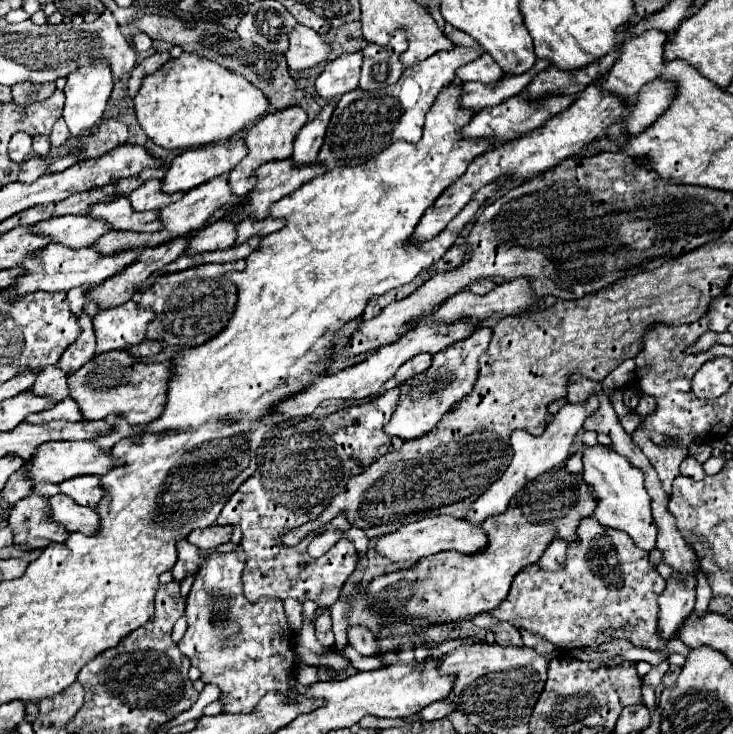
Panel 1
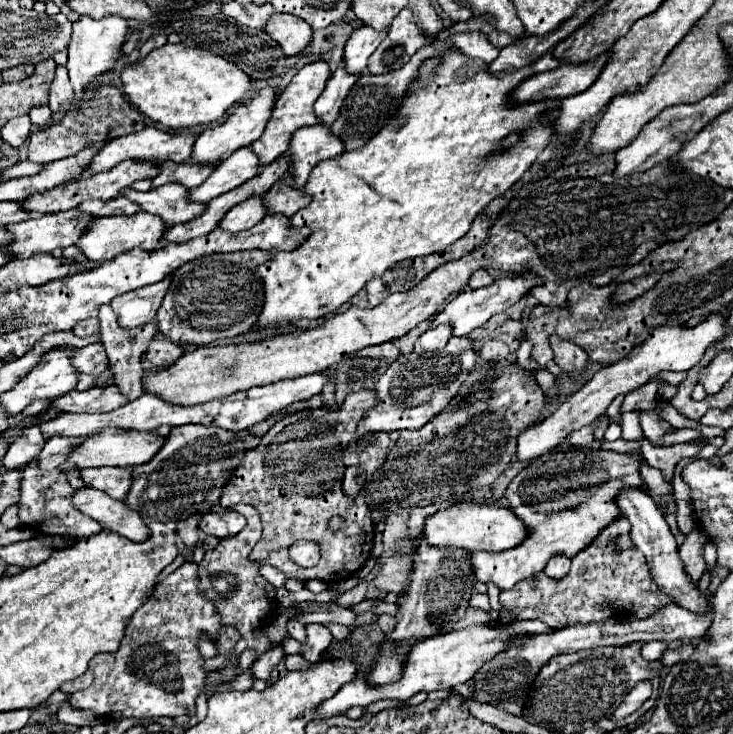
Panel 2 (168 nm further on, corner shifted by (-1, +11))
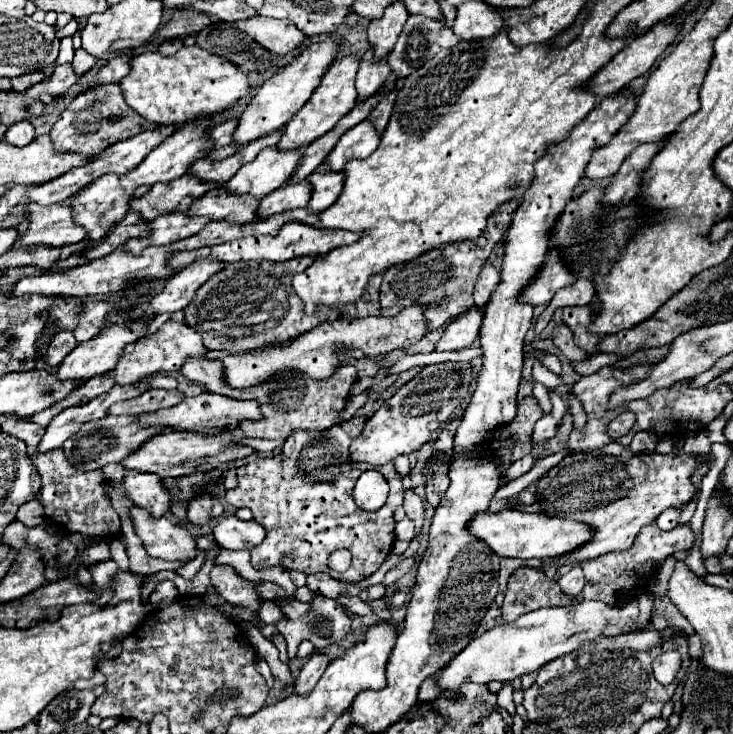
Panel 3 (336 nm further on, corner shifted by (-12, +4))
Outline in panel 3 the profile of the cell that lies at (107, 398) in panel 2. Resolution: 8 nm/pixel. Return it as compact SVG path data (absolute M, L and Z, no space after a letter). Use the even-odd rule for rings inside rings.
M146 390L142 392L138 398L132 400L124 400L124 402L116 402L108 408L108 414L112 416L140 416L146 412L154 412L160 408L168 408L172 404L178 404L184 396L178 390L166 392L166 390Z

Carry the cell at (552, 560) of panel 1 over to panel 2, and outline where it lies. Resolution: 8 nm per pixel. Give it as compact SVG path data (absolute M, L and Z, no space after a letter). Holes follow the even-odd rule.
M553 557L549 561L549 565L545 567L545 573L549 577L559 579L559 577L565 577L569 573L569 567L571 567L571 559L567 559L567 557Z

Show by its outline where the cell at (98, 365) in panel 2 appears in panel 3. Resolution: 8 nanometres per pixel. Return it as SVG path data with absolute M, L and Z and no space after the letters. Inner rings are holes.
M166 322L158 332L154 332L148 338L136 340L136 350L132 354L122 354L116 368L112 370L112 378L120 386L136 384L138 380L144 380L152 374L168 374L180 370L180 364L188 356L204 356L206 348L202 346L202 336L198 332L192 332L184 322Z

